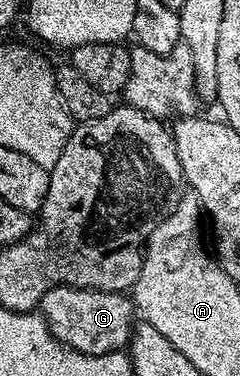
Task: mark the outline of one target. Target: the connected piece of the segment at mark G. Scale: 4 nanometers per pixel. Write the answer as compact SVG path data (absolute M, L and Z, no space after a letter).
M62 284L45 294L41 315L46 320L55 339L86 356L100 356L106 352L117 352L130 345L133 335L131 315L137 309L130 295L122 292L99 292L96 289L73 288Z

